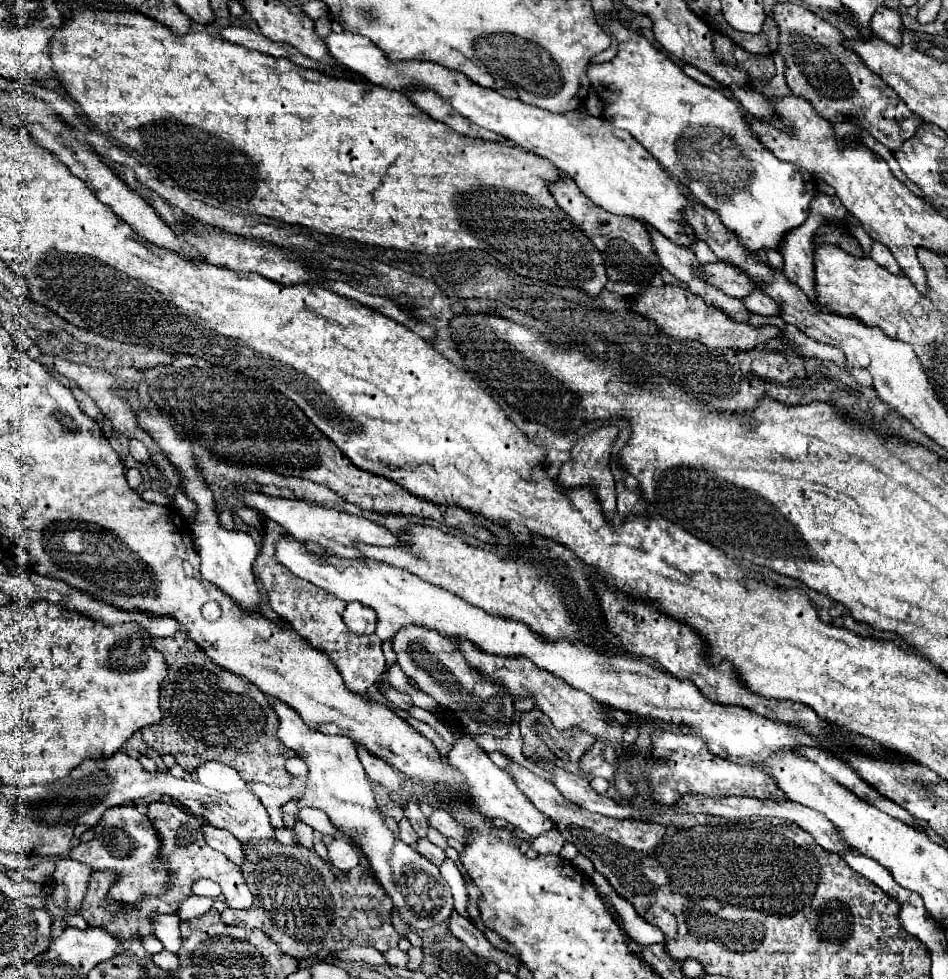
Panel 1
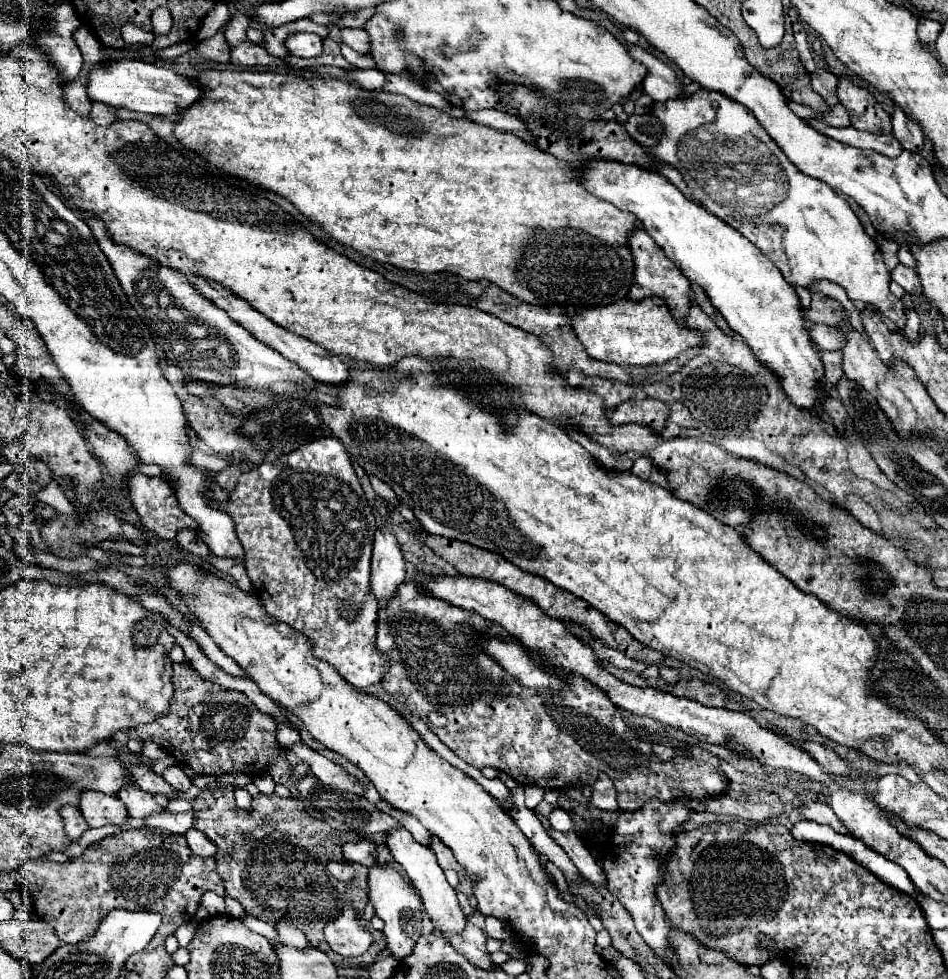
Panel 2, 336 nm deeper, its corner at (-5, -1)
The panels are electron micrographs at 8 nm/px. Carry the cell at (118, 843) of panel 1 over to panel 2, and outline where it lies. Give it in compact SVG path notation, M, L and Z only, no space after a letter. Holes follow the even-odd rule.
M99 791L81 793L79 811L83 813L89 827L127 823L125 805L117 797L111 797L111 795L99 793Z

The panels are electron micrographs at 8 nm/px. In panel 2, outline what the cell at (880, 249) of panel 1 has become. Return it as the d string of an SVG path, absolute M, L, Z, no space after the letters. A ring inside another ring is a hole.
M897 265L893 269L893 281L897 281L907 293L915 295L915 297L921 297L921 281L919 281L919 275L915 269L911 267L905 267L905 265Z

